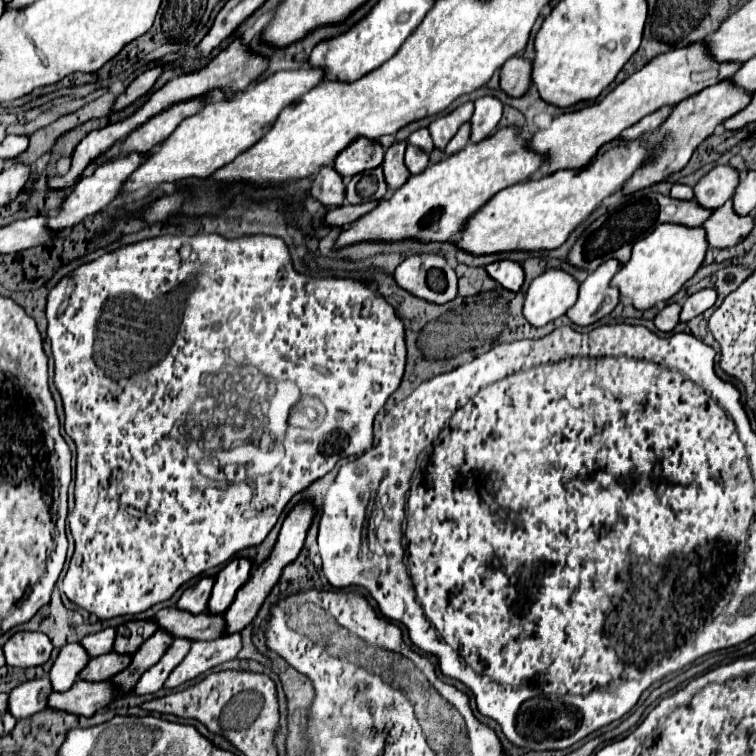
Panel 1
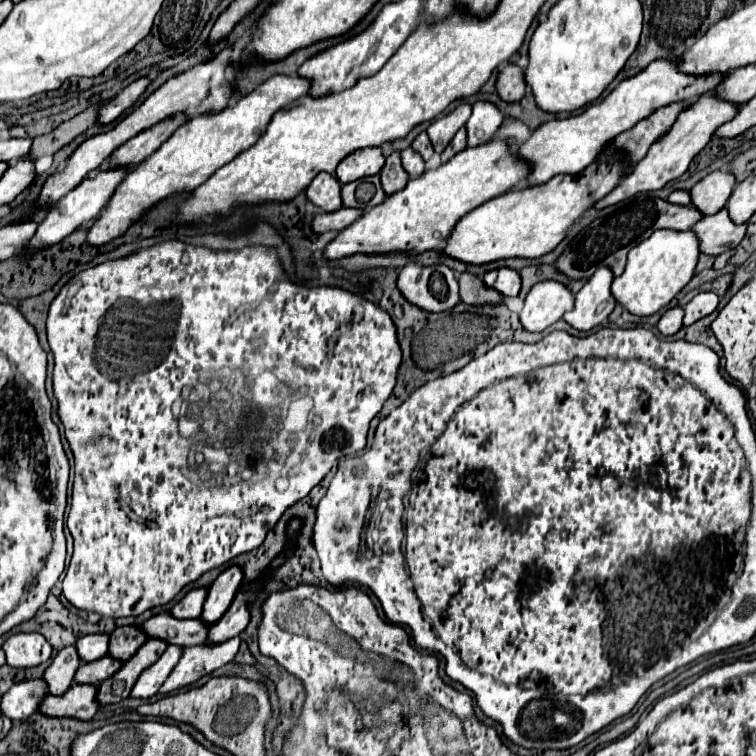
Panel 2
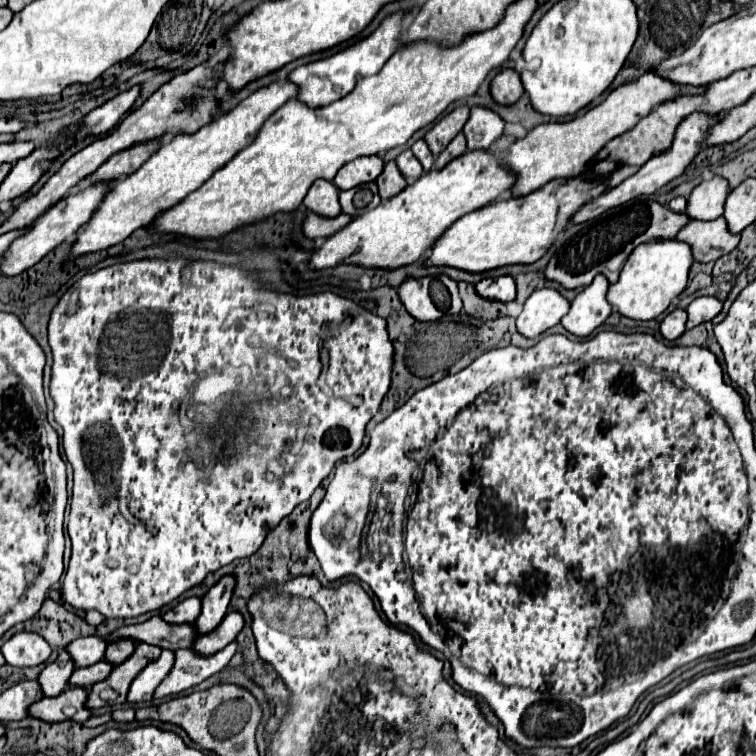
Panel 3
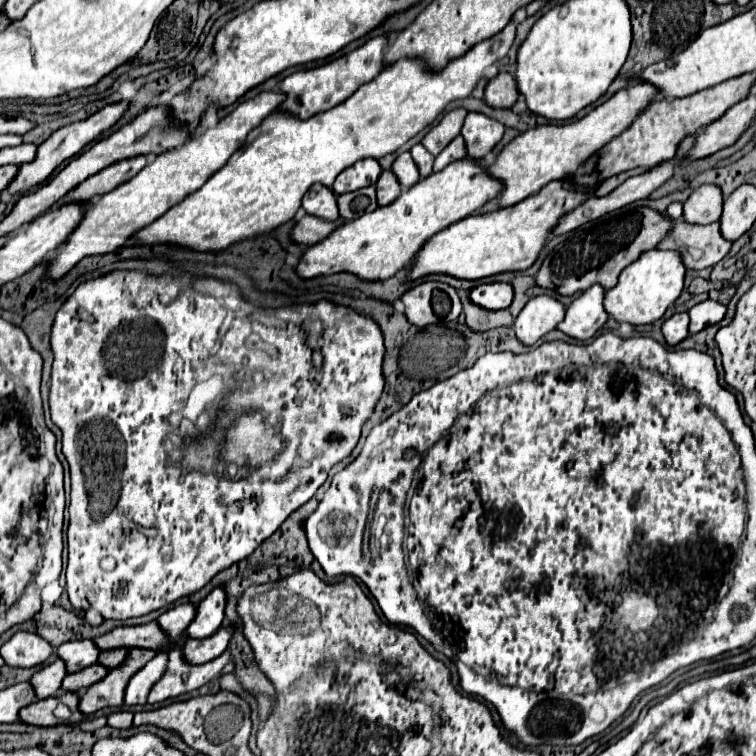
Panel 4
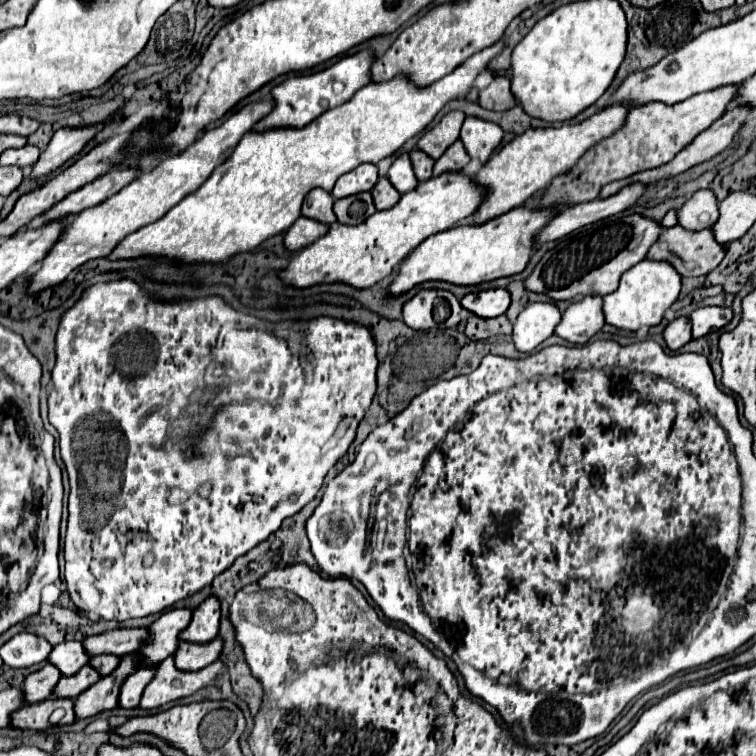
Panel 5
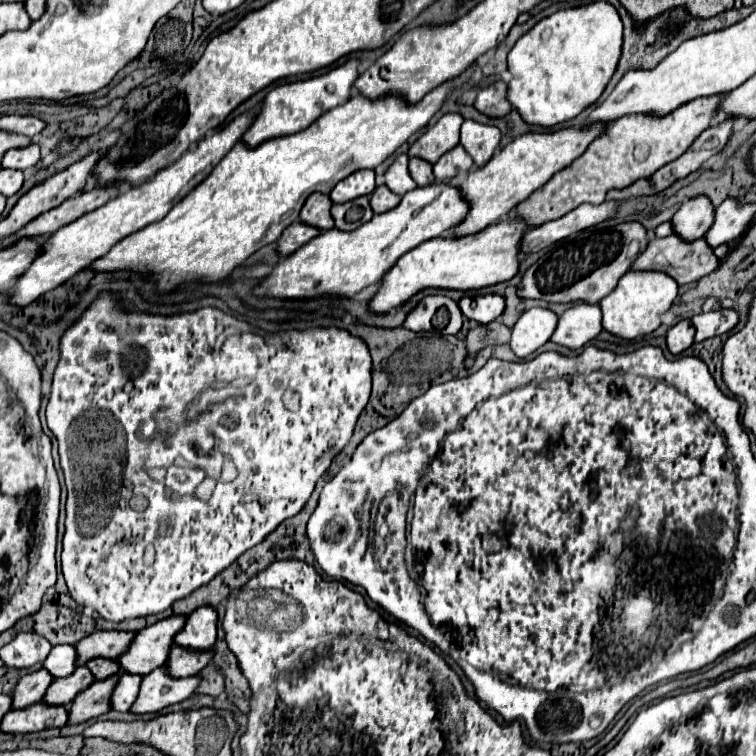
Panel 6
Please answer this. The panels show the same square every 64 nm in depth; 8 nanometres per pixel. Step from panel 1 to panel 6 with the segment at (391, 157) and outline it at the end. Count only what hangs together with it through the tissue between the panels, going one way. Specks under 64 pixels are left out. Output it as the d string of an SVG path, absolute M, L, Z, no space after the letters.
M380 184L372 194L370 194L370 206L374 214L382 214L392 210L400 202L400 196L394 194L386 184Z

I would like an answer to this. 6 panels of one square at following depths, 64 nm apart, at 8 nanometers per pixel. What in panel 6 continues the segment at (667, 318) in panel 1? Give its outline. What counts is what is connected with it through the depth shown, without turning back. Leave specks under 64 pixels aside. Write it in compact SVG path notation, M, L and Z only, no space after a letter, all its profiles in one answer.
M680 320L676 326L672 326L666 334L666 342L668 342L668 350L672 354L680 354L682 350L686 350L694 342L692 322L690 320Z

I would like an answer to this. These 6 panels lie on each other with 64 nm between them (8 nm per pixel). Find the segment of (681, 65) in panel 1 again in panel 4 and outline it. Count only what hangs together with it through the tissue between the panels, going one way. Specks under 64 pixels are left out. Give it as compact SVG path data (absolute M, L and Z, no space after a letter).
M638 82L618 90L610 100L606 100L604 104L600 104L598 108L594 108L590 114L586 114L576 122L562 126L544 124L516 136L510 144L504 146L496 162L488 168L490 174L496 174L504 182L500 206L512 206L528 198L530 194L536 194L550 180L570 178L580 168L580 164L592 156L592 152L598 152L614 136L622 134L632 124L632 120L636 120L650 106L650 102L658 94L660 90L654 84Z

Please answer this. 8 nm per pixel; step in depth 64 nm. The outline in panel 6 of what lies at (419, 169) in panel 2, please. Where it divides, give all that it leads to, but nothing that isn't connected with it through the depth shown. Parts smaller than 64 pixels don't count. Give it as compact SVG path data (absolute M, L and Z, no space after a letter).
M402 154L394 160L394 164L388 168L384 180L386 180L386 186L392 188L392 192L396 192L398 196L404 196L412 188L416 188L416 182L412 180L412 176L408 172L408 156L406 154Z

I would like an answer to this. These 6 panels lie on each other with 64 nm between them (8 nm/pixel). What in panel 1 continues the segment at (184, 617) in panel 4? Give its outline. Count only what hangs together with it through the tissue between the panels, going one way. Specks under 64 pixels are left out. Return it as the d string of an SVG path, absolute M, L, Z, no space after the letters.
M204 576L200 578L194 586L186 588L184 594L178 600L178 608L188 610L192 614L200 614L208 608L208 600L210 600L210 592L214 586L214 576Z

